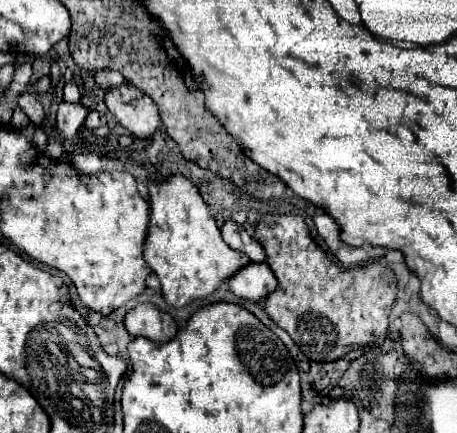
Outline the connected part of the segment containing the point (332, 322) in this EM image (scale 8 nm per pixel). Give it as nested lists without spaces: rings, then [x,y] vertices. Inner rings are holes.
[[[264,215],[254,235],[266,251],[278,279],[276,293],[264,301],[270,319],[282,327],[312,361],[338,361],[354,347],[382,345],[388,333],[388,313],[396,301],[396,275],[386,265],[338,267],[310,237],[298,215]]]

